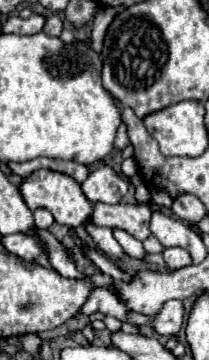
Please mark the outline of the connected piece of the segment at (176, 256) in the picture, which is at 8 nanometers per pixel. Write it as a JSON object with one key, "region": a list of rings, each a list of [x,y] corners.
{"region":[[[166,248],[164,250],[164,260],[166,260],[170,270],[178,270],[178,268],[184,268],[184,266],[192,264],[192,258],[184,248]]]}

